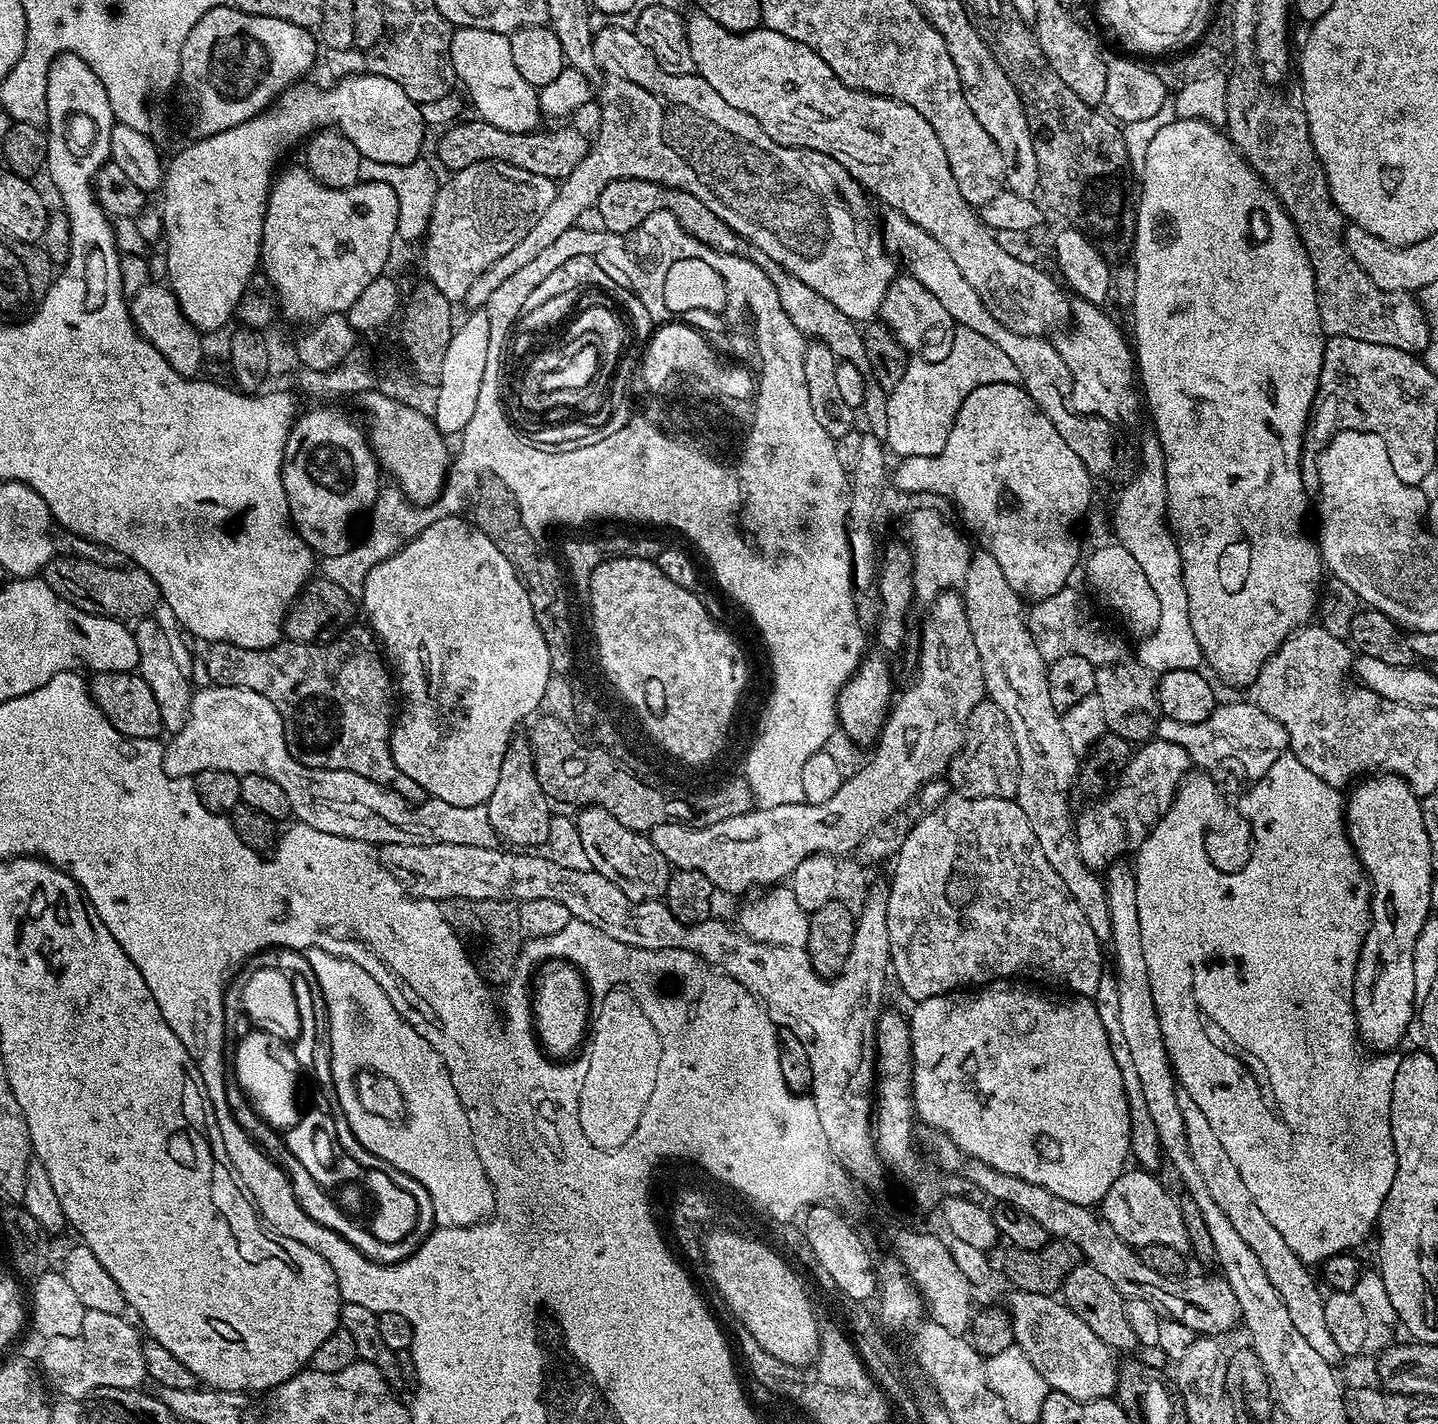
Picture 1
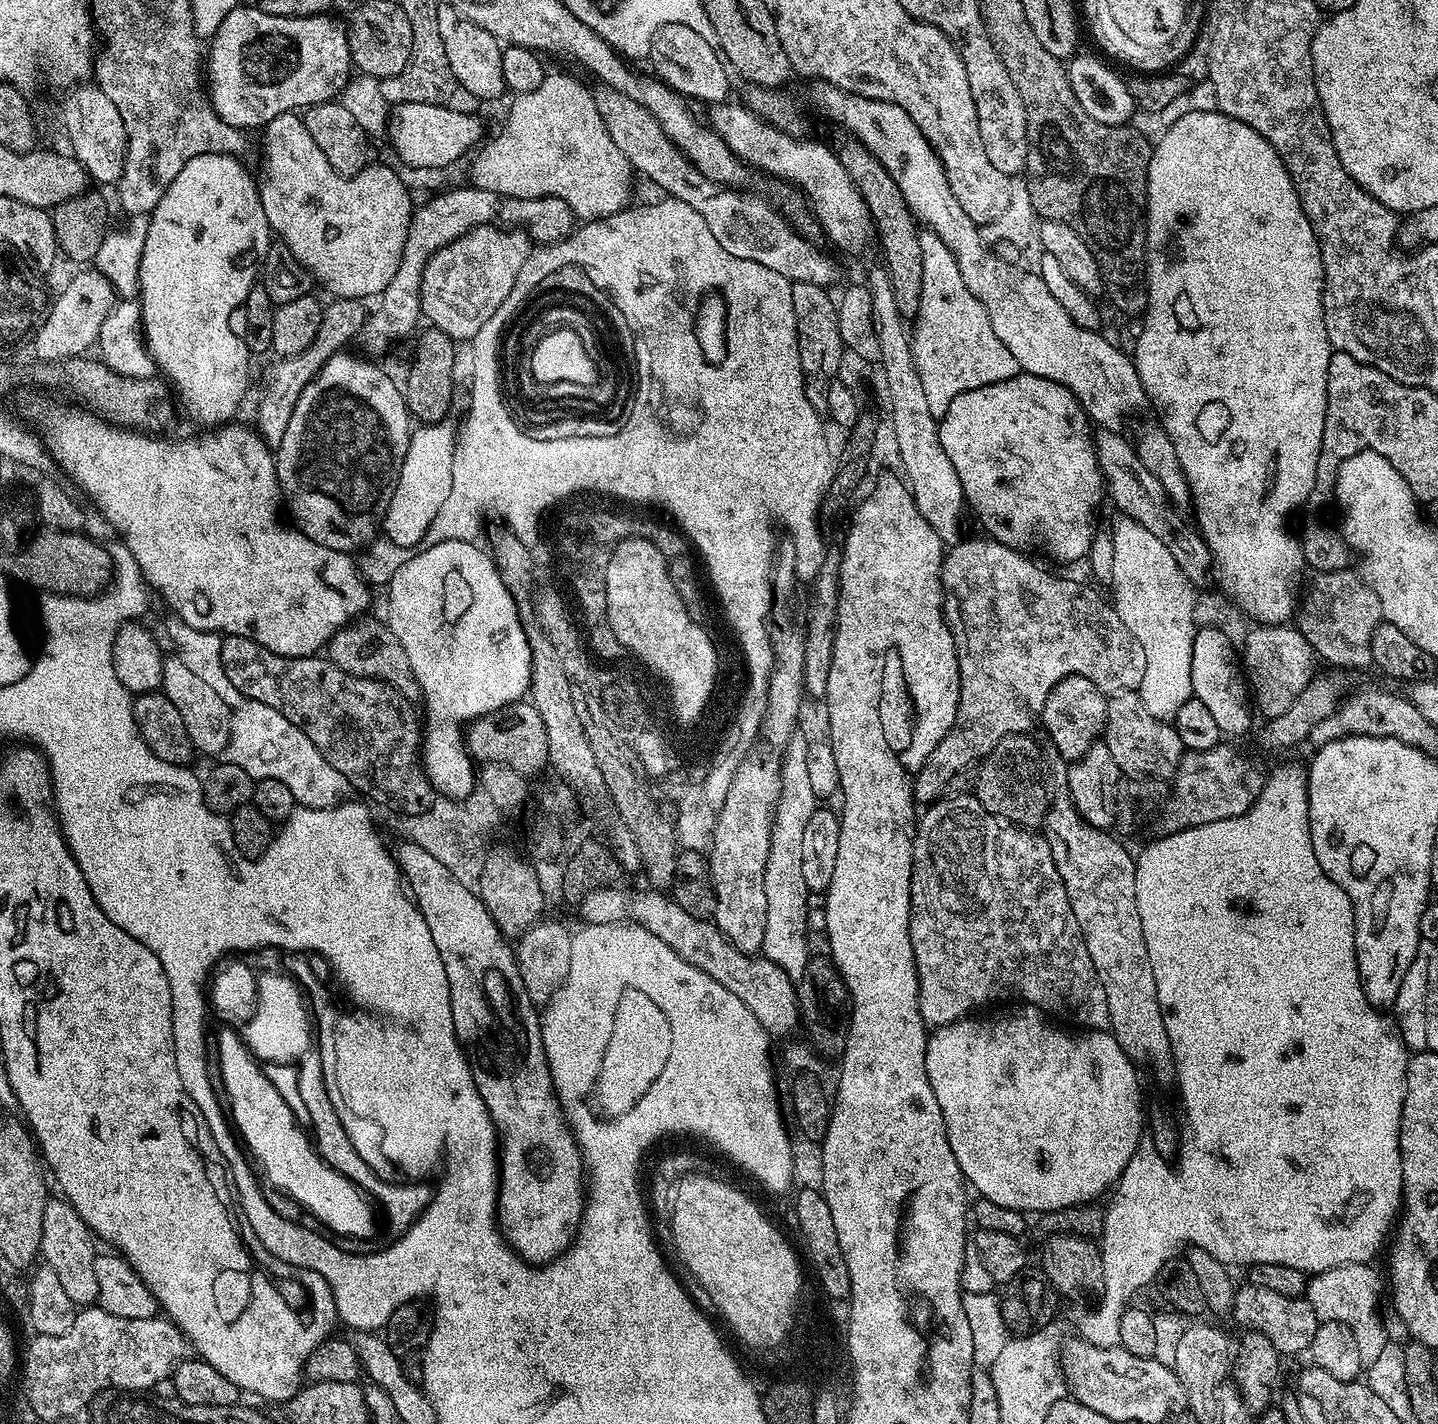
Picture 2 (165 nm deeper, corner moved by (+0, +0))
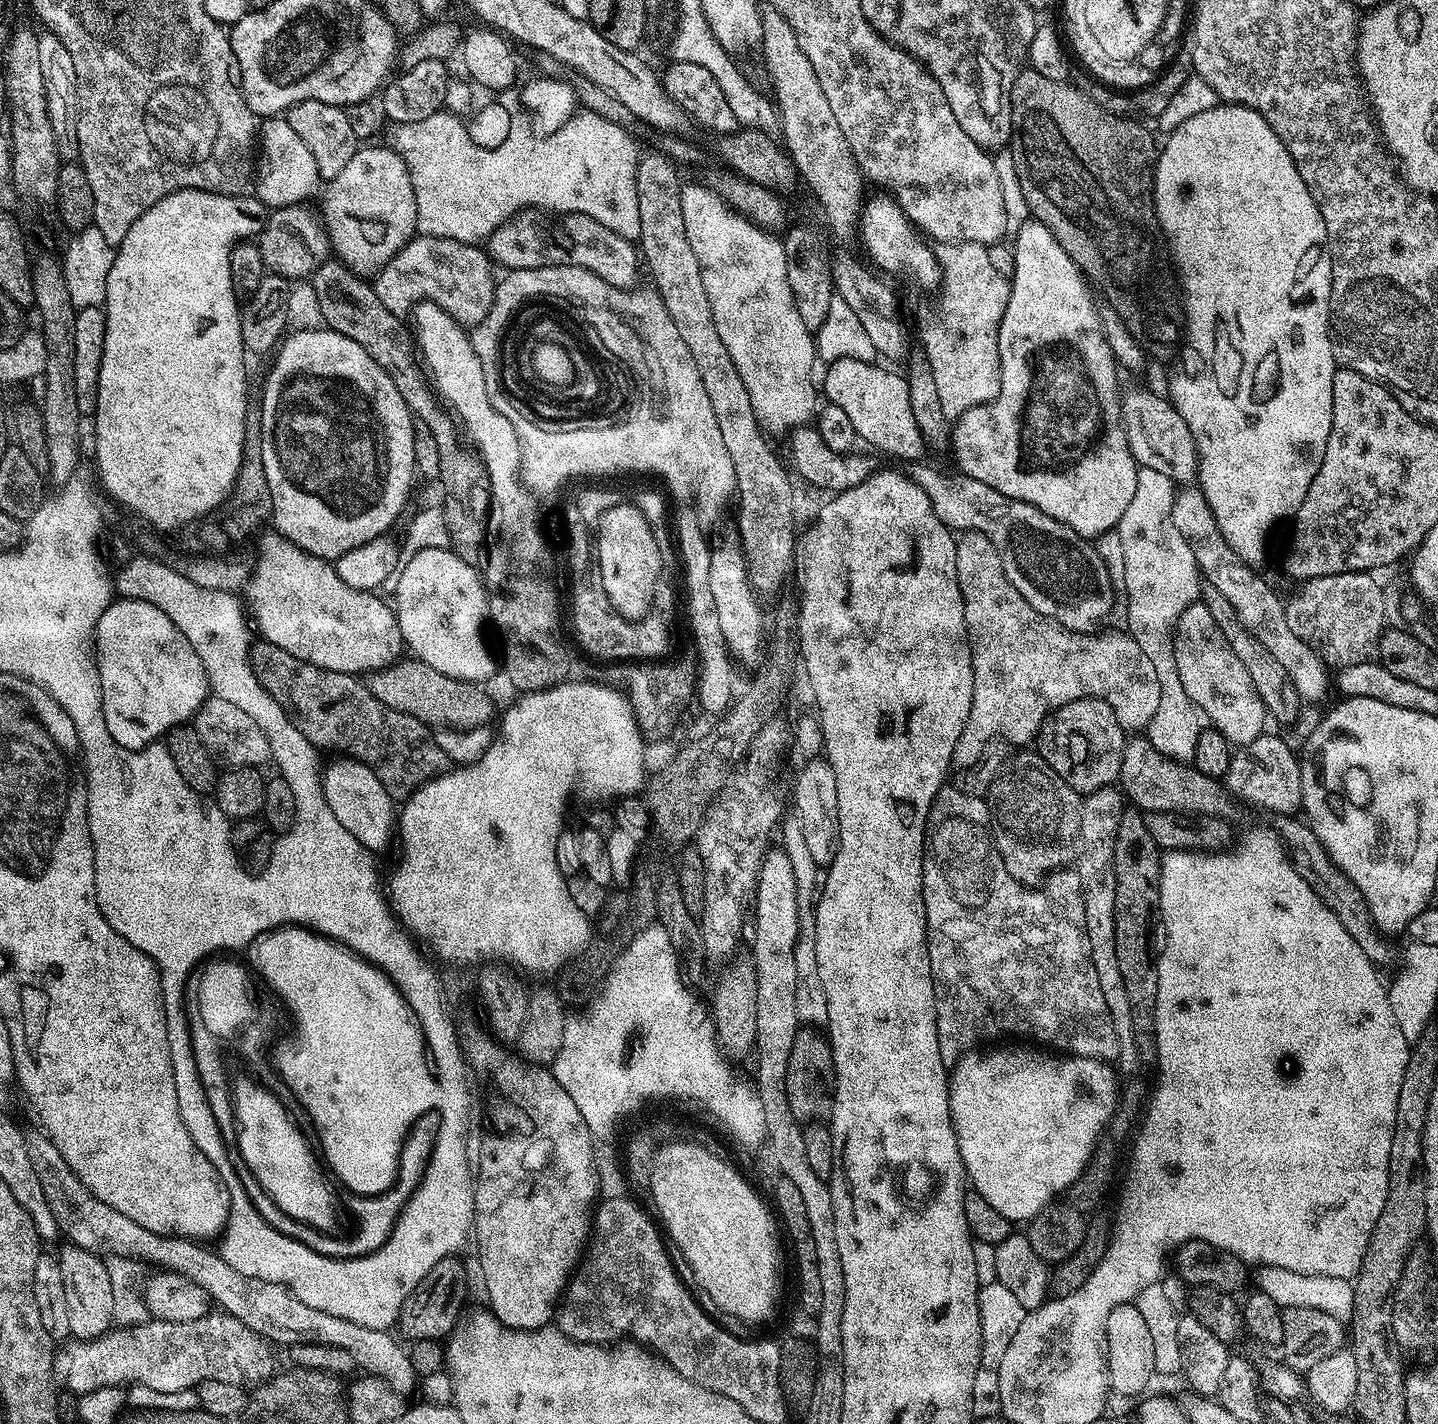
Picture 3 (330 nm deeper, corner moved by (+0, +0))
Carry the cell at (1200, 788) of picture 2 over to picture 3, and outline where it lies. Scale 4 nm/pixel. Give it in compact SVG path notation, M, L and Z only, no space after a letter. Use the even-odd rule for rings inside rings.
M1262 734L1254 742L1239 745L1233 751L1232 761L1222 777L1222 783L1233 801L1253 804L1276 812L1277 817L1292 816L1301 811L1302 776L1297 753L1280 736Z

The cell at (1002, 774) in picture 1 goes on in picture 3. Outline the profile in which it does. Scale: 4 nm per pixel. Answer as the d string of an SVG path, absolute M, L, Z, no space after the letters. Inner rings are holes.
M1020 750L1020 752L1011 757L1008 763L1001 768L1000 773L994 777L988 787L988 794L986 797L986 803L988 805L988 814L990 817L990 827L992 829L992 838L994 841L994 851L997 856L1000 857L1000 861L1006 866L1006 870L1010 873L1014 879L1020 884L1027 884L1029 886L1036 886L1041 883L1047 877L1049 872L1054 872L1065 867L1064 864L1073 859L1074 849L1076 847L1076 834L1078 832L1078 826L1080 825L1080 802L1082 799L1081 793L1075 792L1069 784L1067 784L1062 778L1058 778L1058 774L1054 774L1054 770L1048 763L1040 757L1039 751L1036 750Z

